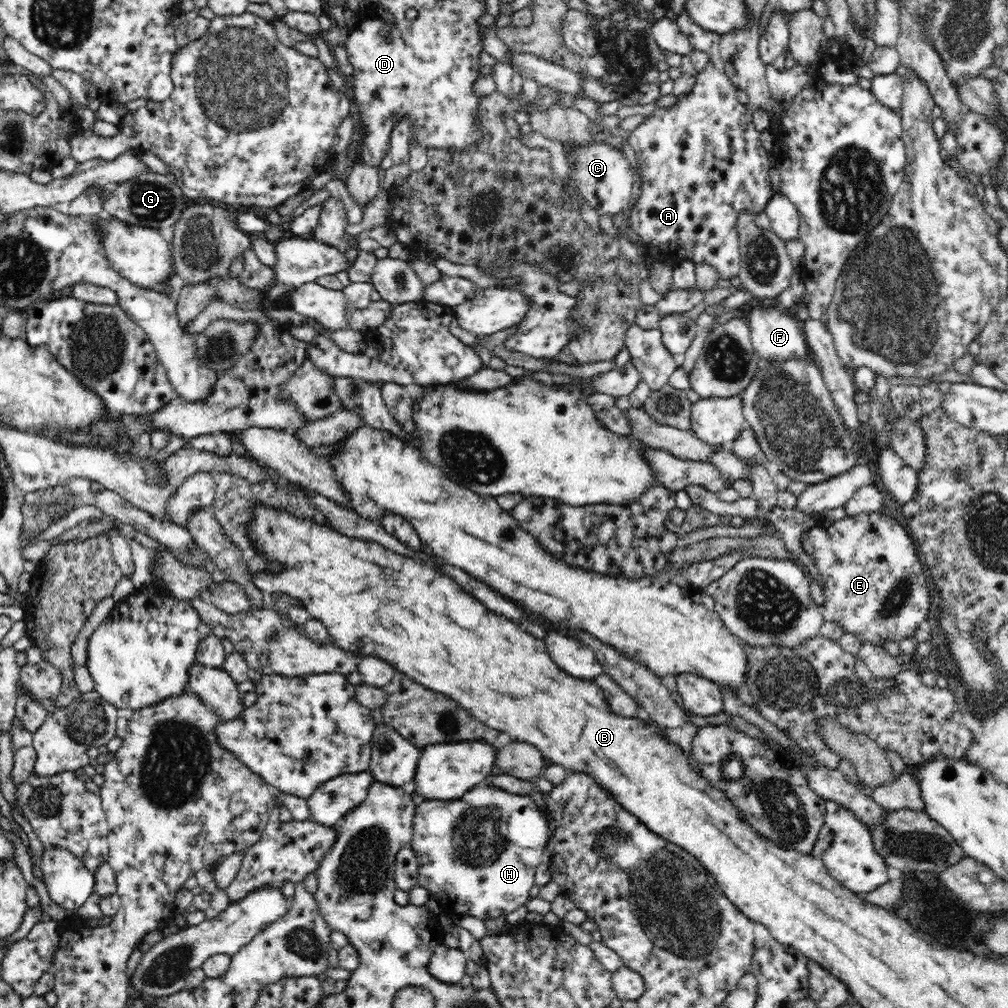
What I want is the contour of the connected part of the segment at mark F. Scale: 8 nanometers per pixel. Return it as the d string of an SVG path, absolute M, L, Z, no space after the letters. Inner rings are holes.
M773 305L769 308L762 306L752 306L745 317L751 336L751 343L754 350L764 359L810 359L810 352L807 348L807 342L804 333L800 330L798 320L794 319L793 313L786 315L776 310Z

